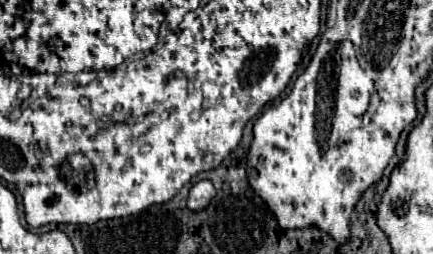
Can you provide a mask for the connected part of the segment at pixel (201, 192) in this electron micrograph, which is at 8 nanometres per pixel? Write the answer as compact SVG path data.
M197 181L191 191L189 191L189 199L187 199L187 207L197 211L197 209L205 209L211 199L215 197L215 187L211 181Z

